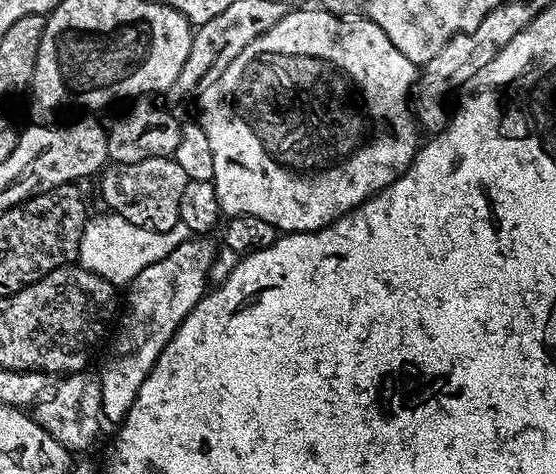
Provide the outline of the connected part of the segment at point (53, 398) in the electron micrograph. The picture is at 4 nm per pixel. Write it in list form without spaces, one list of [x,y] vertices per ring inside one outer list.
[[[83,370],[69,373],[61,380],[63,381],[54,390],[52,388],[50,393],[41,397],[33,405],[30,415],[42,429],[47,430],[48,434],[52,435],[56,442],[60,442],[67,451],[84,450],[91,446],[98,434],[100,422],[102,423],[102,391],[100,390],[99,375],[90,373],[90,370]]]

